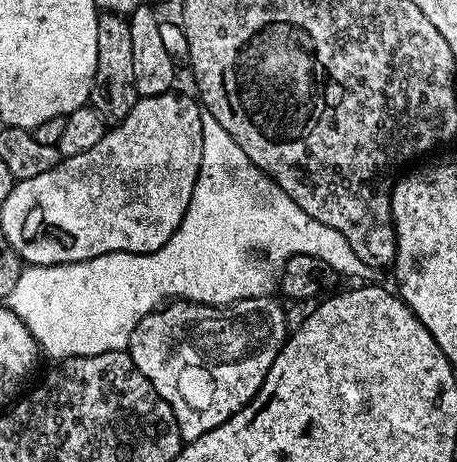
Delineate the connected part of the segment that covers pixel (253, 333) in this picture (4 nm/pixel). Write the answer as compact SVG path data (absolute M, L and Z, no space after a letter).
M273 296L237 300L224 306L196 304L178 298L156 312L148 312L135 330L131 330L129 356L171 406L182 441L188 442L215 430L215 426L227 422L227 418L253 401L287 339L287 312L281 309L280 303L282 301Z

